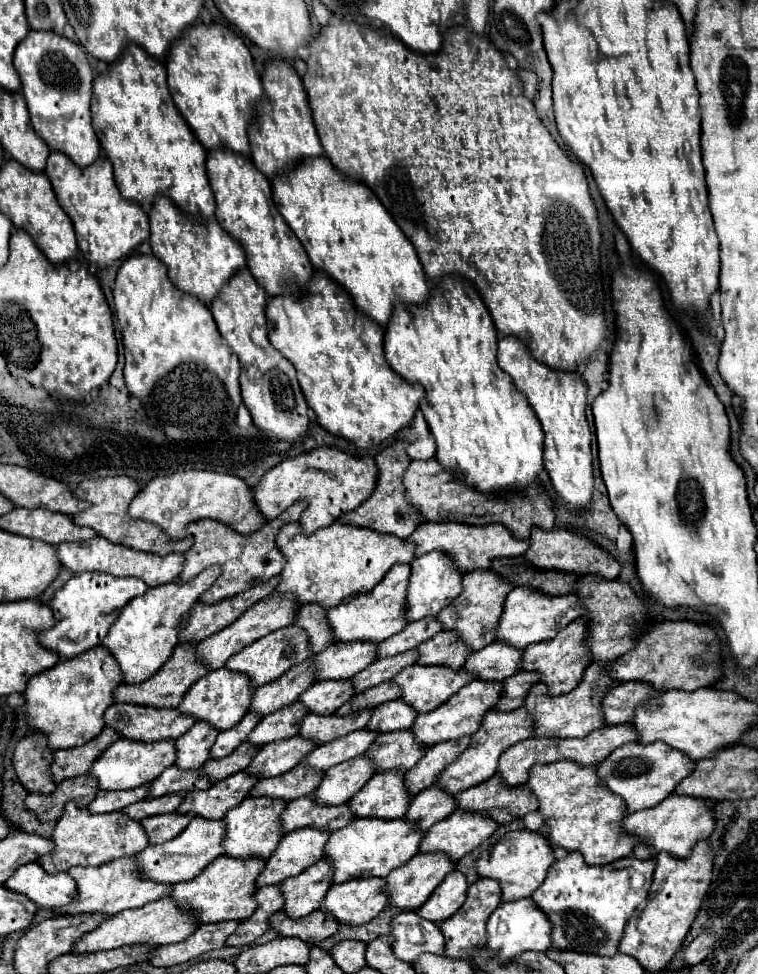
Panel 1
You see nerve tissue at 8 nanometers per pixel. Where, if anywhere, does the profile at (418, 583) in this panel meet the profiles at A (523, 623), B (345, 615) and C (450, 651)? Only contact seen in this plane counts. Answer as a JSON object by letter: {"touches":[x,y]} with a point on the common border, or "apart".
{"A":"apart","B":{"touches":[405,594]},"C":"apart"}

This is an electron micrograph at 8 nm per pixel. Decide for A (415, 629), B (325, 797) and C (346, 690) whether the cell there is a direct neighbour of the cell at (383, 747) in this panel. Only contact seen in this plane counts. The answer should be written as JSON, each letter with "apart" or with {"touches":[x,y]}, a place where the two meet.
{"A":"apart","B":{"touches":[370,763]},"C":"apart"}

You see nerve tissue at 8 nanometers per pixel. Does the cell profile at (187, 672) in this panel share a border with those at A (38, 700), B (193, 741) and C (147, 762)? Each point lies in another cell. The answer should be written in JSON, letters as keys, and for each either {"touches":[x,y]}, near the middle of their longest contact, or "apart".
{"A":{"touches":[113,692]},"B":"apart","C":"apart"}

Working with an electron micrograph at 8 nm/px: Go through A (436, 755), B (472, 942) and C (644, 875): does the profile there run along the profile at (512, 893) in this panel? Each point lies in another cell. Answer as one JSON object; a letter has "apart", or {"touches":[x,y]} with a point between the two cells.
{"A":"apart","B":{"touches":[497,883]},"C":{"touches":[544,879]}}

